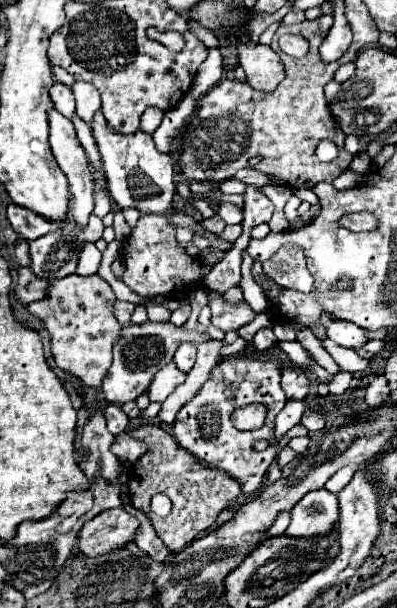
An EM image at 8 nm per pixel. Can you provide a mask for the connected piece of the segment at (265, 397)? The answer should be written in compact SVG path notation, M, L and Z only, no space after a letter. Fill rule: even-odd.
M227 357L217 361L215 367L233 367L227 383L221 381L219 387L211 387L211 391L209 387L205 391L205 383L203 383L197 395L191 401L187 401L177 413L173 423L173 433L181 447L185 447L187 451L191 451L195 457L209 463L211 467L223 469L225 473L229 473L233 479L241 483L243 495L249 495L263 483L263 477L267 475L267 469L277 455L277 441L273 435L275 417L287 403L287 395L281 389L281 367L275 359L259 361L259 359L247 359L247 357ZM247 403L263 403L267 407L265 427L257 431L237 431L231 425L229 415L237 407ZM257 439L269 441L269 447L263 453L257 453L253 449L253 441Z

